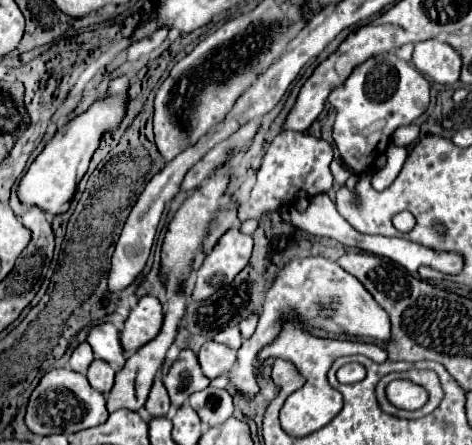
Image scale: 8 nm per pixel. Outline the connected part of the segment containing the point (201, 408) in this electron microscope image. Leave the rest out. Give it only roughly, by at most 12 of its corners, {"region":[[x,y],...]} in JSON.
{"region":[[207,386],[189,396],[203,426],[225,422],[233,414],[227,390]]}

